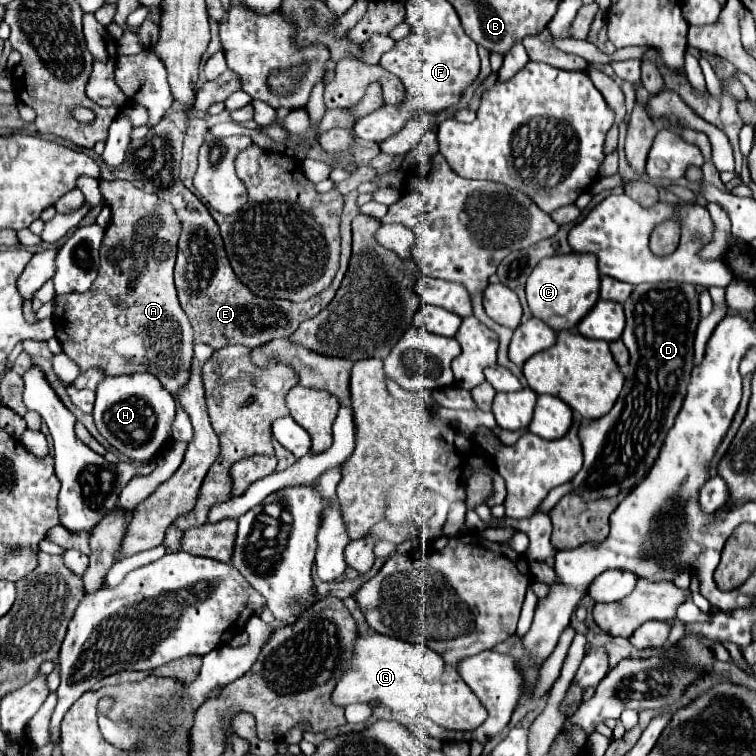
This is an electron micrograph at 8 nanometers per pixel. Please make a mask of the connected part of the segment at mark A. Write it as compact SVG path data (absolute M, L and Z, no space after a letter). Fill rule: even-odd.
M103 179L99 181L99 189L111 209L111 221L105 229L105 239L101 245L103 259L99 265L99 275L91 291L83 295L65 295L59 299L59 309L53 317L57 331L55 337L61 341L63 351L81 367L81 371L87 371L87 367L103 367L107 375L147 371L175 395L175 391L179 391L179 383L187 379L187 367L191 367L193 359L193 331L185 311L179 305L173 283L179 219L167 201L137 189L131 181Z

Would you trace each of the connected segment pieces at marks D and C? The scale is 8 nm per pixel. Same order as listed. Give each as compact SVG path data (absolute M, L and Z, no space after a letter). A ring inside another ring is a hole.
M677 281L641 283L633 289L631 297L623 303L623 309L625 309L627 325L625 325L621 339L631 355L623 391L607 415L579 425L579 441L583 447L585 463L583 463L583 469L571 479L571 485L573 485L573 493L583 497L585 501L615 497L623 489L631 491L645 479L645 475L651 471L653 463L659 457L667 431L673 427L675 417L679 415L683 407L683 399L691 383L693 341L695 341L695 331L699 325L697 287L691 283L677 283Z
M567 253L541 259L527 279L527 303L531 315L547 323L553 331L571 331L599 301L597 259L589 253Z

